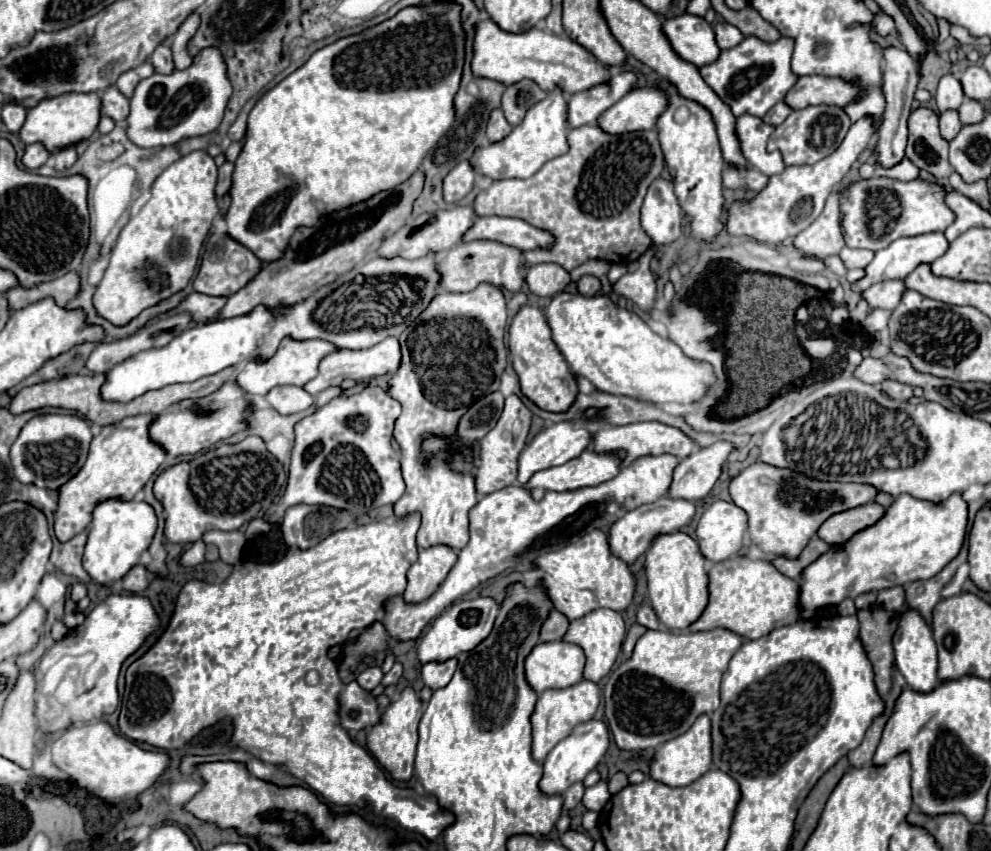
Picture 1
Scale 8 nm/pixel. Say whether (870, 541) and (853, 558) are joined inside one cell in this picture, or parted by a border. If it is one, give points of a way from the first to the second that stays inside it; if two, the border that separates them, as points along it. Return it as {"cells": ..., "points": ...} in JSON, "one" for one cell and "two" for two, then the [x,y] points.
{"cells":"one","points":[[853,554]]}

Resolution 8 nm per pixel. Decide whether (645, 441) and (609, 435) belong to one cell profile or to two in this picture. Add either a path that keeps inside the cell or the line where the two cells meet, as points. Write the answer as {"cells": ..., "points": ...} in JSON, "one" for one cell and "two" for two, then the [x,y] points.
{"cells":"one","points":[[642,434]]}

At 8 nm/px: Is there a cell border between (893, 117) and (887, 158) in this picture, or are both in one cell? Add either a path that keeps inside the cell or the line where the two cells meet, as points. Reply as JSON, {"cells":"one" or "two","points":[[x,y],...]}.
{"cells":"one","points":[[887,149]]}

